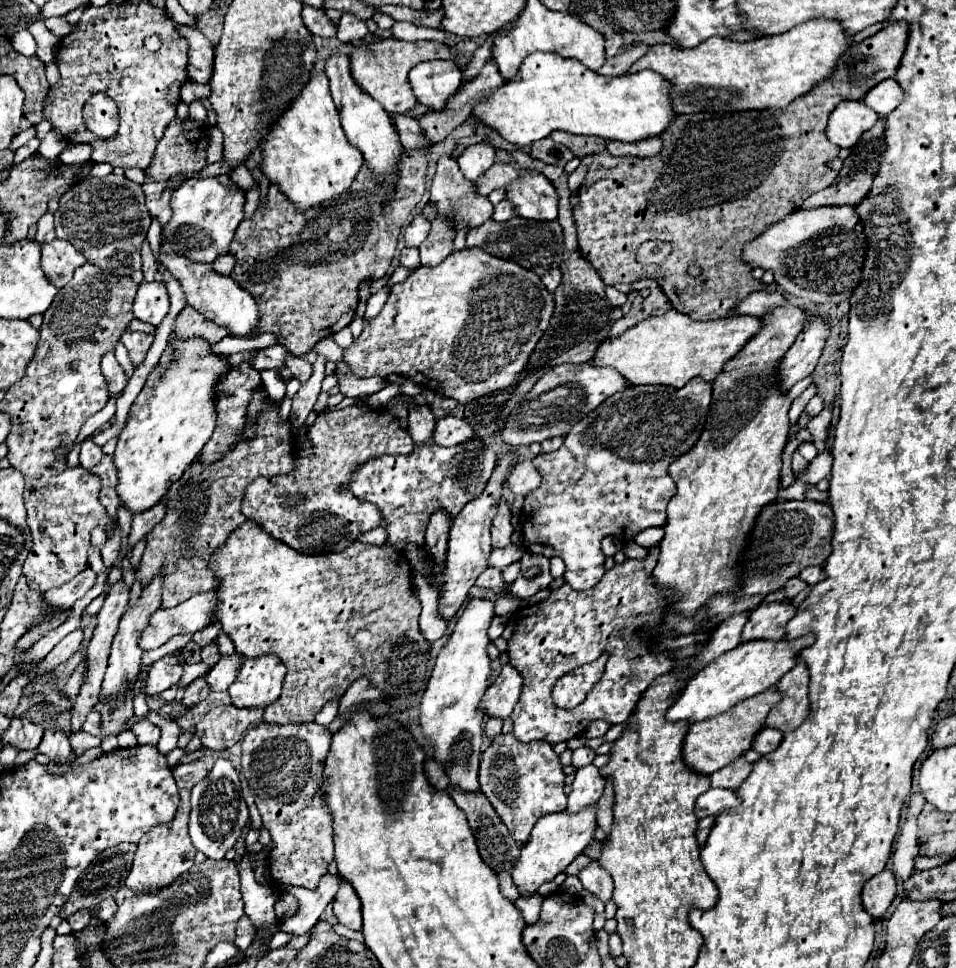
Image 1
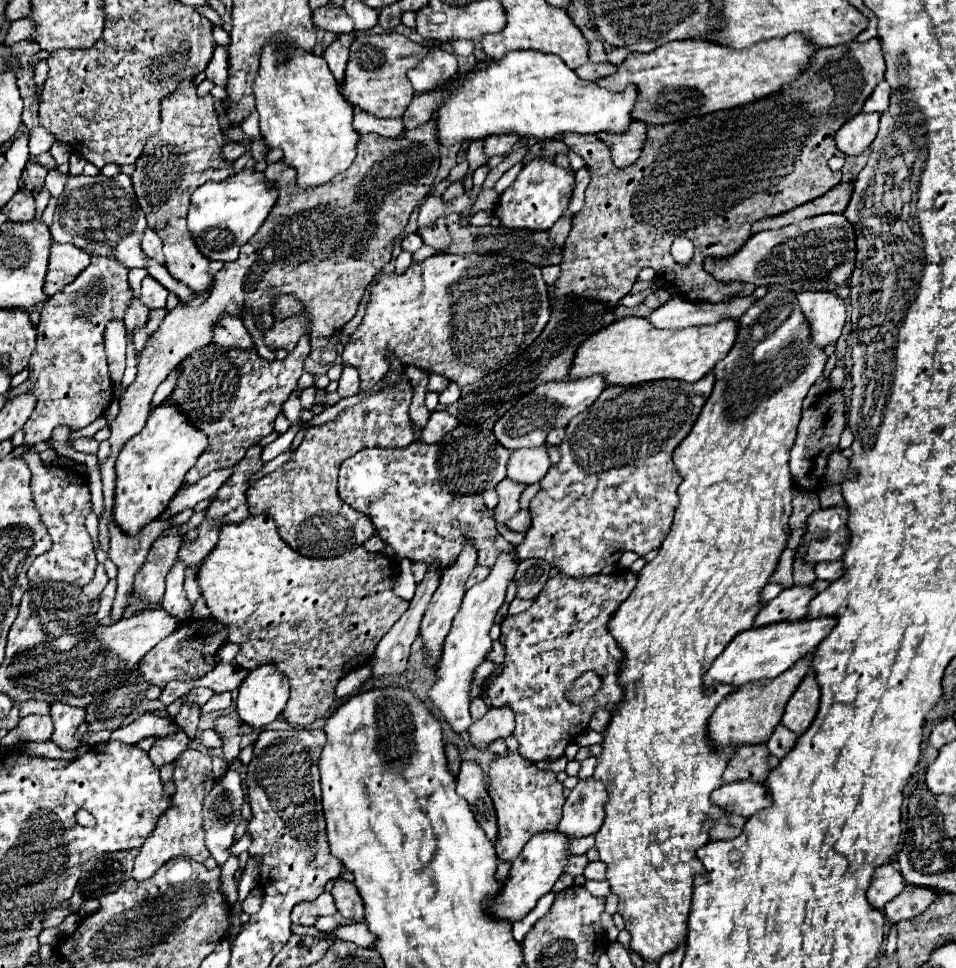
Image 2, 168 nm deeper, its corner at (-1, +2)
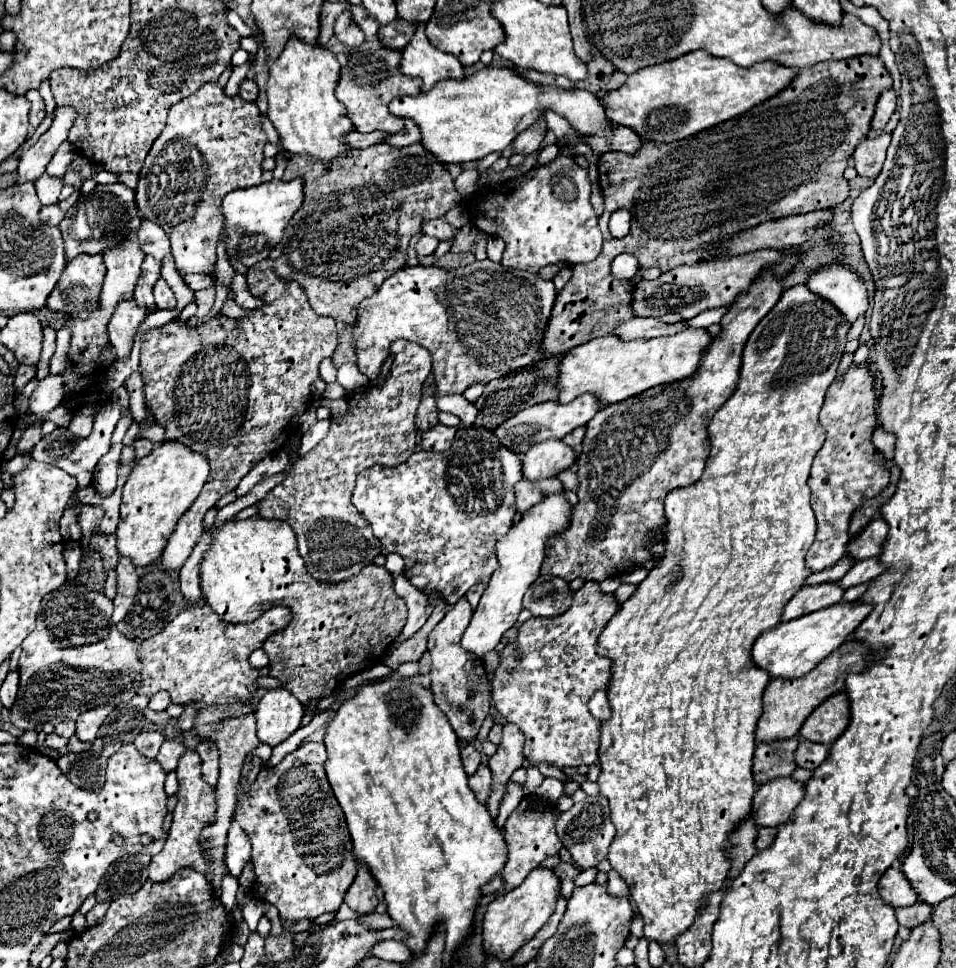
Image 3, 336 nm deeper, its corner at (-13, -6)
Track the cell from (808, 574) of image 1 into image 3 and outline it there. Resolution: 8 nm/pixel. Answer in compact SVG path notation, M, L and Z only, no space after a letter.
M867 558L867 560L859 560L841 580L839 584L843 588L851 588L851 586L857 586L857 584L865 584L877 576L881 576L887 568L877 560L877 558Z

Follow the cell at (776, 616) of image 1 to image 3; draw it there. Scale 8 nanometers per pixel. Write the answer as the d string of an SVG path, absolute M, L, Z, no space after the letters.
M837 582L805 586L783 608L781 622L789 622L793 618L801 618L801 616L811 614L815 610L821 610L821 608L827 608L831 604L837 604L843 598L843 592L845 590Z

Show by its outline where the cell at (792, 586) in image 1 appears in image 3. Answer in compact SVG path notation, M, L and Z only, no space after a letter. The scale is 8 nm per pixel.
M869 362L851 364L849 370L835 378L827 390L825 404L819 414L819 420L827 430L827 440L817 452L811 466L811 476L807 480L811 488L811 506L817 518L817 536L807 552L807 566L813 572L833 566L847 554L849 522L853 512L865 500L879 496L881 490L889 486L891 468L883 466L875 458L877 448L871 444L871 436L877 428L877 402L875 376Z

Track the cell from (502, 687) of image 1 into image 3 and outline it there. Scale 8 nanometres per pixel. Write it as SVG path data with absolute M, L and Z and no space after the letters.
M515 724L503 726L503 742L499 744L499 750L495 756L489 758L489 768L493 774L491 794L487 802L487 810L493 818L499 816L499 806L507 794L507 784L511 780L511 774L521 768L523 764L523 736L521 730Z

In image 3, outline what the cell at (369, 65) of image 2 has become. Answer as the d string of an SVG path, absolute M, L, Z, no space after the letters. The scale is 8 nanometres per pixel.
M387 48L377 50L357 50L349 56L347 66L341 68L341 78L337 86L337 98L345 106L347 118L353 122L357 132L389 132L397 134L403 128L403 120L389 112L389 102L397 96L417 96L421 90L415 90L415 78L409 78L399 72L401 52L389 52Z

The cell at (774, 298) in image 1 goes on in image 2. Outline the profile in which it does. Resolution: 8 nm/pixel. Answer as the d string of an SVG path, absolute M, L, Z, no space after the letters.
M673 296L669 302L653 310L649 322L657 328L687 328L701 324L715 324L725 318L739 320L747 308L755 304L753 296L737 296L721 304L693 304L685 298Z

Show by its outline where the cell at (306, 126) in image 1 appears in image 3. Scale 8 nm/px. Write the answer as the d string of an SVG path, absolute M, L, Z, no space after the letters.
M289 38L279 58L269 66L269 80L265 88L269 120L279 132L287 152L311 154L313 158L329 162L349 150L341 144L341 136L353 130L353 126L345 116L345 106L335 98L339 70L341 66L331 50L297 38Z

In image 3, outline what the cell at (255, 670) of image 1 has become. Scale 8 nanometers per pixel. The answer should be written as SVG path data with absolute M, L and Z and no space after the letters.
M285 688L269 690L257 704L257 738L275 748L299 730L305 714L303 704Z

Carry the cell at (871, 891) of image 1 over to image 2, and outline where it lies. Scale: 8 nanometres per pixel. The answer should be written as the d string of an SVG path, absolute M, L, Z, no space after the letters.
M887 862L873 874L871 886L867 890L867 900L873 908L883 910L885 904L891 902L903 888L905 888L905 880L901 872L897 872L895 866Z

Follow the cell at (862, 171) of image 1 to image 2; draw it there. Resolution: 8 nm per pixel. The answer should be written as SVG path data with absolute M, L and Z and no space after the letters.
M853 180L851 182L839 182L837 186L833 186L829 192L825 192L823 196L815 198L813 202L807 202L799 208L793 208L785 214L779 214L777 218L765 218L765 220L757 220L753 224L753 232L761 232L761 230L777 230L783 228L787 224L795 224L803 218L811 218L817 214L827 214L827 212L843 212L851 200L853 194Z

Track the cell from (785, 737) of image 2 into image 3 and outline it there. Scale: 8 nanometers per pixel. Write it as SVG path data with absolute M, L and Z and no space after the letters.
M801 738L801 744L797 748L797 766L801 768L809 768L815 770L819 768L819 764L823 764L829 758L829 744L815 744L815 742L807 742Z

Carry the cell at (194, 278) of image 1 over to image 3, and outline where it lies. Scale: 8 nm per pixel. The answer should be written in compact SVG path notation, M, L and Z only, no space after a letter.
M209 82L195 94L177 102L167 116L167 126L153 142L145 164L139 172L139 184L135 188L137 208L143 218L155 220L167 232L171 240L171 252L175 266L183 274L209 274L215 266L215 248L223 226L221 202L227 192L237 188L251 188L261 184L261 162L267 134L261 128L261 112L257 104L245 102L239 96L225 96L223 86Z

